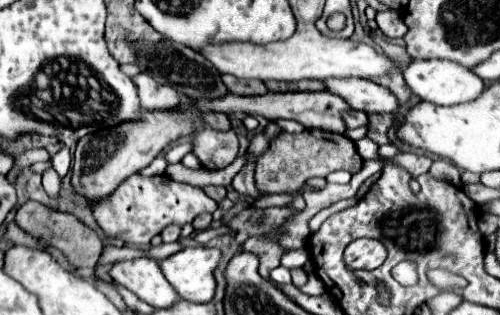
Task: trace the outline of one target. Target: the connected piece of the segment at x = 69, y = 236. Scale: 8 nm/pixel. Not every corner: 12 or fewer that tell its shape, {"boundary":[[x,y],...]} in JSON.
{"boundary":[[26,201],[16,223],[58,241],[76,267],[94,267],[98,235],[70,213]]}

